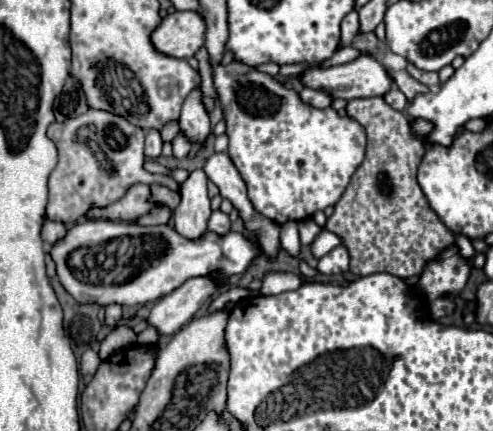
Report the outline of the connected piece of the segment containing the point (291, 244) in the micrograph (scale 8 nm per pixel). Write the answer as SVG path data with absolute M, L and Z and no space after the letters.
M286 221L286 223L282 225L280 245L282 245L282 249L288 251L290 255L298 257L298 251L300 251L300 239L298 239L298 223L296 223L296 221Z

